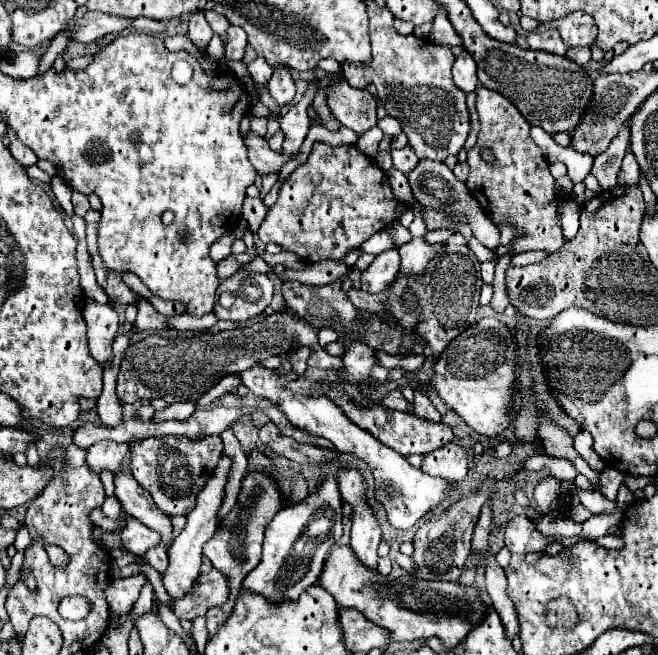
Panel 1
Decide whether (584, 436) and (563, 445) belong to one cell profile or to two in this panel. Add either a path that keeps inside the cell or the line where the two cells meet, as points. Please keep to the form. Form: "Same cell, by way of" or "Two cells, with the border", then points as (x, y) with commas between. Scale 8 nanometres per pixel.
Two cells, with the border (574, 439), (573, 444), (577, 453), (589, 464), (592, 470), (596, 470), (597, 472), (601, 473)

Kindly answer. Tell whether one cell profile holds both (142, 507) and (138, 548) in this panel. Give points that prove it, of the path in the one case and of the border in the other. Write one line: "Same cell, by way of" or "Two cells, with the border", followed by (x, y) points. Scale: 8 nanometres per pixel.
Two cells, with the border (128, 517), (136, 518), (137, 520), (139, 520), (139, 522), (145, 524), (145, 526), (148, 526), (149, 528), (156, 530), (161, 535), (162, 543)

